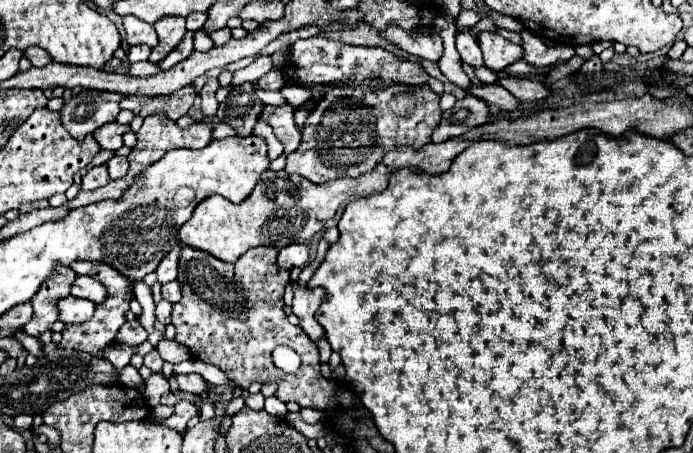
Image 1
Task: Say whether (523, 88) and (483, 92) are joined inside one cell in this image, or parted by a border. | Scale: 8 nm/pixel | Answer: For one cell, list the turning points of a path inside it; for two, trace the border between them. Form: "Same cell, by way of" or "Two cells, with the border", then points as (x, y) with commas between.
Two cells, with the border (498, 83), (499, 85), (501, 85), (501, 87), (507, 89), (509, 93), (512, 93), (513, 97), (516, 97), (521, 103)

